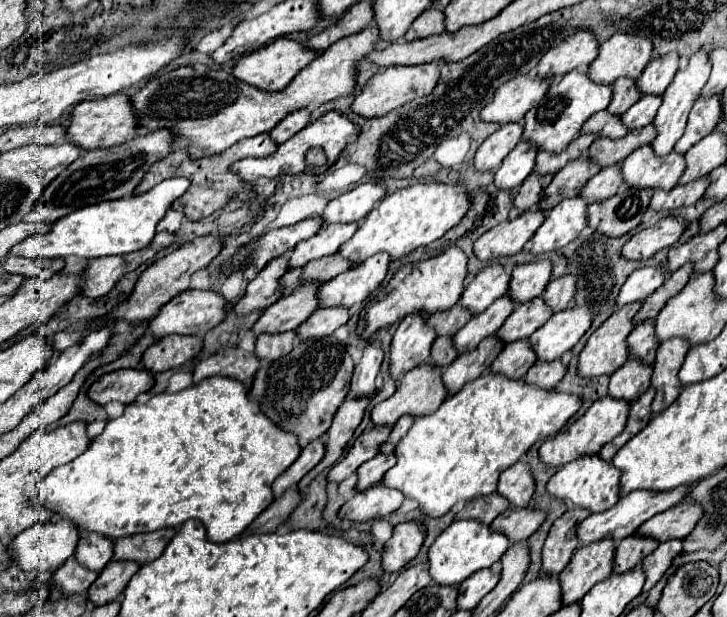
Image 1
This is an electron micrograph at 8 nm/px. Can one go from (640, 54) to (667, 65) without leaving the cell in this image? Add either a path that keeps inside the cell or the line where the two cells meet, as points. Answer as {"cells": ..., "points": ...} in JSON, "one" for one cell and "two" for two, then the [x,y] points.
{"cells":"two","points":[[637,80],[642,75],[642,72],[644,71],[644,68],[646,68],[646,66],[648,65],[648,62],[650,62],[650,60],[652,59]]}

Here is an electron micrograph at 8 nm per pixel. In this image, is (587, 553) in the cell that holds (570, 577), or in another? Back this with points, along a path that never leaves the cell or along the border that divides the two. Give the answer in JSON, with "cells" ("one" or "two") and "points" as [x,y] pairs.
{"cells":"one","points":[[578,567]]}

